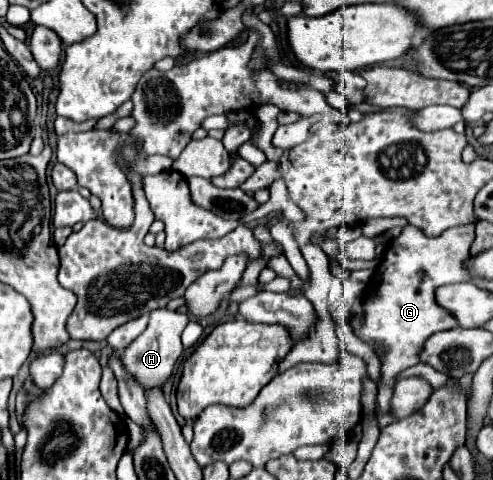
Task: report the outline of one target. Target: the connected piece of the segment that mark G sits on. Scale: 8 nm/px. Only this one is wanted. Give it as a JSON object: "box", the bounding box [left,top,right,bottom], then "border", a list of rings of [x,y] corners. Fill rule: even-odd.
{"box":[354,224,474,414],"border":[[[466,224],[466,226],[456,226],[456,228],[448,228],[446,232],[442,232],[436,238],[426,236],[420,228],[414,226],[406,226],[402,230],[402,234],[398,238],[394,238],[392,242],[386,244],[384,256],[376,268],[376,274],[372,276],[370,284],[364,290],[362,296],[362,328],[354,330],[354,334],[374,346],[378,344],[382,348],[382,356],[380,356],[380,380],[378,380],[378,410],[382,414],[388,412],[390,406],[390,398],[392,398],[392,388],[396,384],[396,378],[402,370],[418,364],[418,354],[422,350],[422,344],[428,336],[432,336],[434,332],[440,330],[450,330],[456,326],[456,320],[452,318],[452,314],[444,312],[436,302],[434,302],[434,290],[438,286],[444,284],[454,284],[454,282],[466,282],[470,280],[468,270],[464,270],[464,260],[470,256],[470,244],[474,242],[474,224]]]}

